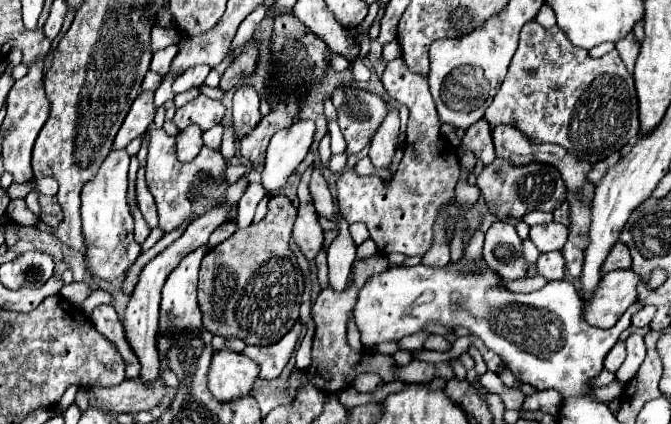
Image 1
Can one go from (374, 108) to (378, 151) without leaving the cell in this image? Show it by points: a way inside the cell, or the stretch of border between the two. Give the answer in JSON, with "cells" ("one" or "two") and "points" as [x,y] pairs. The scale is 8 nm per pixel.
{"cells":"two","points":[[369,146],[375,133],[378,133],[379,127],[382,127],[383,121],[388,115],[389,105]]}

